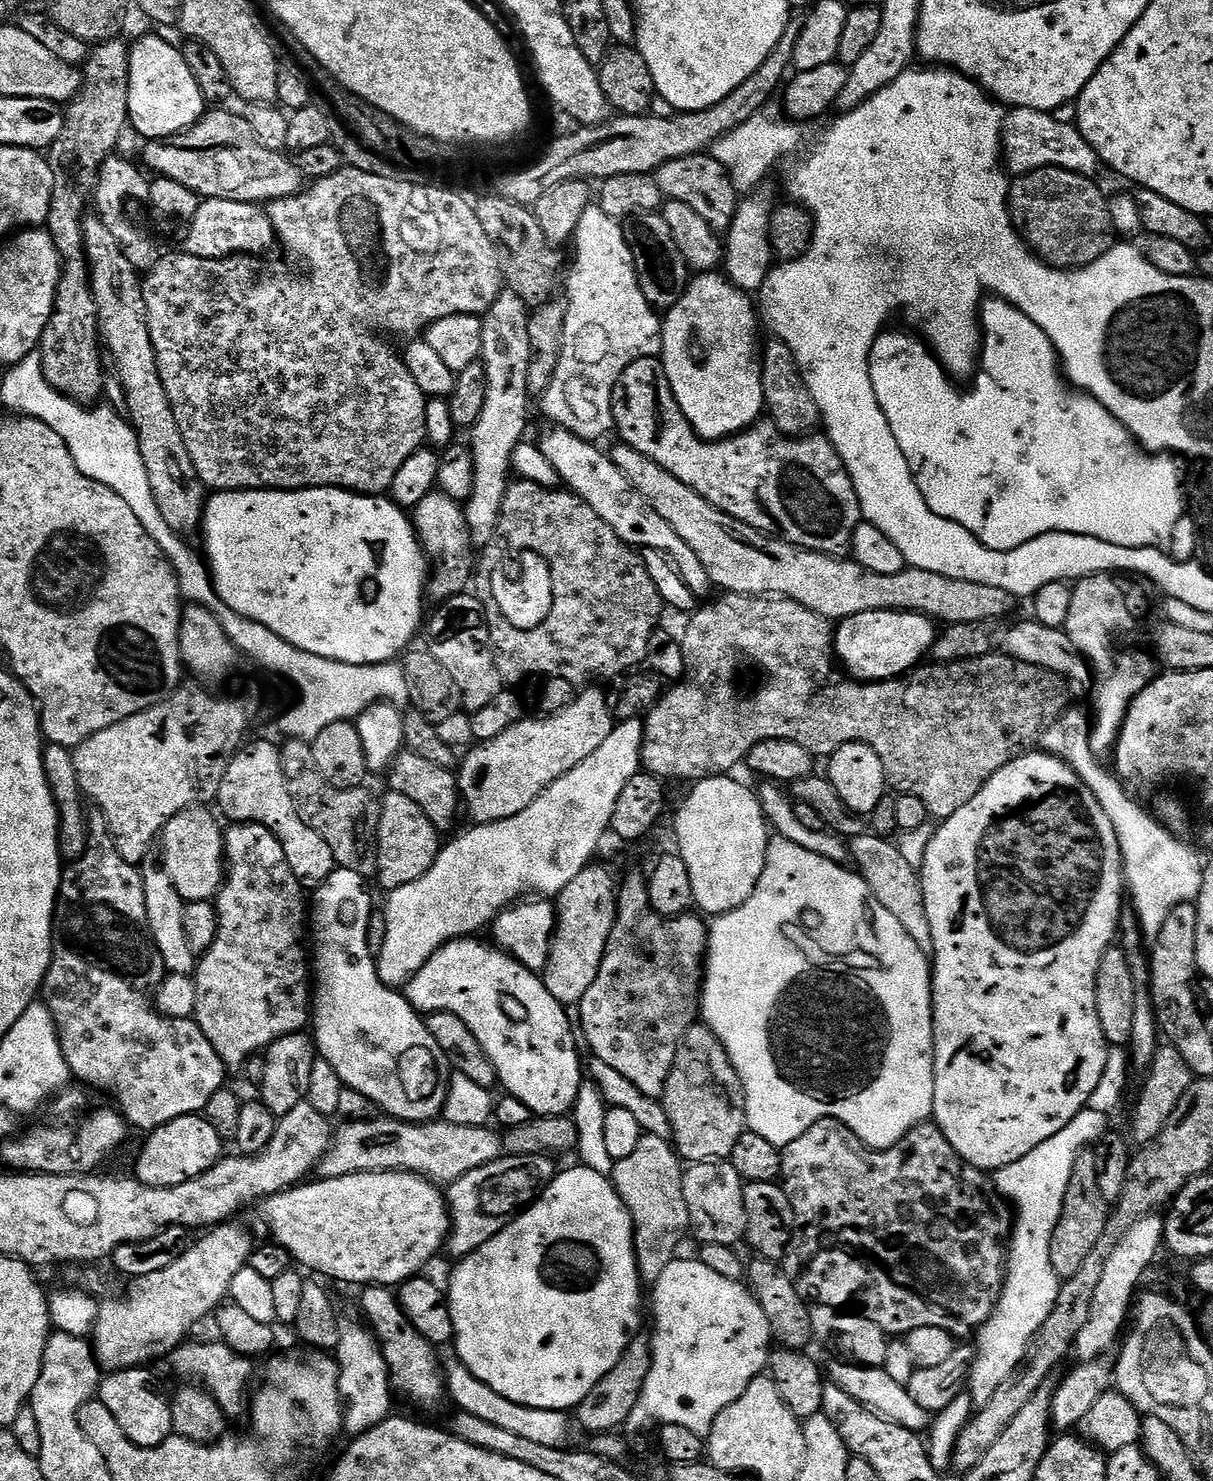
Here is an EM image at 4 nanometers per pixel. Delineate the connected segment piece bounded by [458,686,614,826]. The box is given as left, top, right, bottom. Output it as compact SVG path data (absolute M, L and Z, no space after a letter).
M588 686L577 695L562 710L555 712L553 716L537 715L537 720L525 718L519 720L506 734L498 734L498 738L477 743L467 749L462 763L458 768L458 783L460 785L460 798L466 809L466 816L472 819L473 825L493 824L506 818L514 818L514 814L522 814L530 802L534 802L543 792L558 778L562 778L574 766L586 762L606 738L610 738L614 727L614 708L606 697L600 693L596 686Z

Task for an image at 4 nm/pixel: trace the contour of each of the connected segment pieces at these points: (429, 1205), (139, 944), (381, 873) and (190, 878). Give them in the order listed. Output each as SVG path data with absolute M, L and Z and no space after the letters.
M359 1172L312 1183L304 1182L270 1196L259 1208L272 1235L269 1237L281 1244L301 1269L309 1268L312 1271L309 1273L317 1277L329 1276L332 1280L359 1286L399 1286L421 1275L424 1267L445 1247L448 1231L452 1229L452 1214L448 1211L445 1193L425 1176L416 1172Z
M99 810L93 811L88 818L86 854L71 861L60 877L52 961L44 979L42 1000L54 1018L69 1073L92 1088L109 1088L120 1099L124 1119L141 1134L166 1126L174 1118L203 1113L206 1102L226 1084L222 1058L218 1058L218 1050L210 1046L210 1038L202 1034L195 1019L175 1020L154 1007L154 997L165 975L162 954L158 954L146 918L141 869L118 854L106 818Z
M394 791L383 797L380 806L380 824L376 828L376 867L378 881L385 893L401 888L406 882L414 882L434 866L442 847L441 833L426 818L422 806L406 798L406 794Z
M193 806L182 810L178 814L174 814L174 818L170 818L170 822L165 826L162 833L162 844L164 840L164 860L162 860L162 866L166 870L166 874L170 874L174 890L178 890L178 894L186 902L194 900L211 901L220 893L220 886L224 883L226 875L226 857L224 854L225 829L223 827L220 828L219 822L216 821L217 813L208 811L212 810L204 806Z

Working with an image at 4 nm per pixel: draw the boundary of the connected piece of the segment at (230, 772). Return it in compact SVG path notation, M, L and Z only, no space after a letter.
M256 740L253 744L245 743L237 751L222 778L219 804L219 811L224 811L229 816L229 821L261 824L271 830L282 842L282 850L286 850L294 878L298 878L298 882L306 890L319 888L336 871L338 865L330 846L326 846L326 838L322 838L322 834L318 834L298 814L296 803L288 789L288 779L282 770L282 758L277 745L272 745L268 740Z

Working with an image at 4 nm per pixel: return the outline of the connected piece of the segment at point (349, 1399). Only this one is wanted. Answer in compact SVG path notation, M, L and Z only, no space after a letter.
M341 1323L338 1346L334 1350L334 1359L340 1369L340 1399L344 1402L344 1432L347 1435L350 1434L349 1437L352 1438L369 1432L371 1428L383 1423L394 1412L392 1408L394 1393L392 1380L388 1377L388 1363L380 1349L380 1341L369 1335L367 1331L365 1332L356 1324Z

